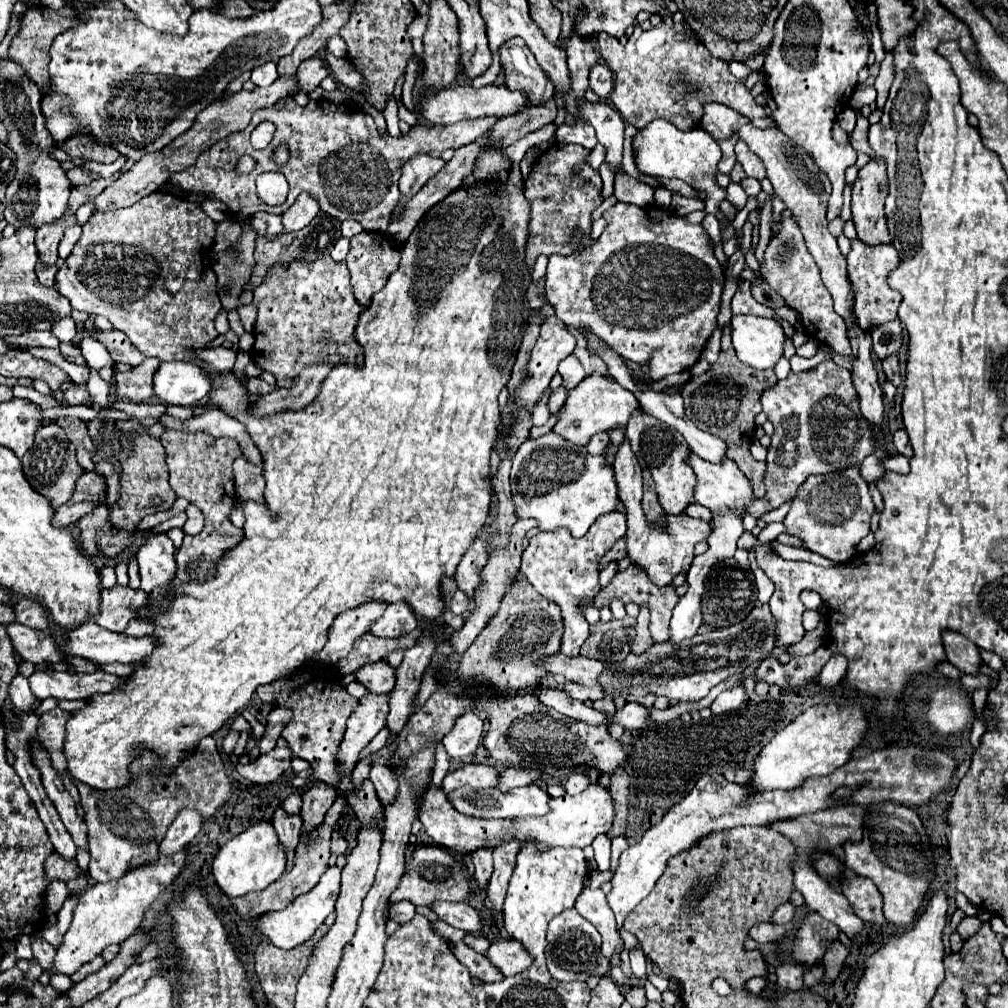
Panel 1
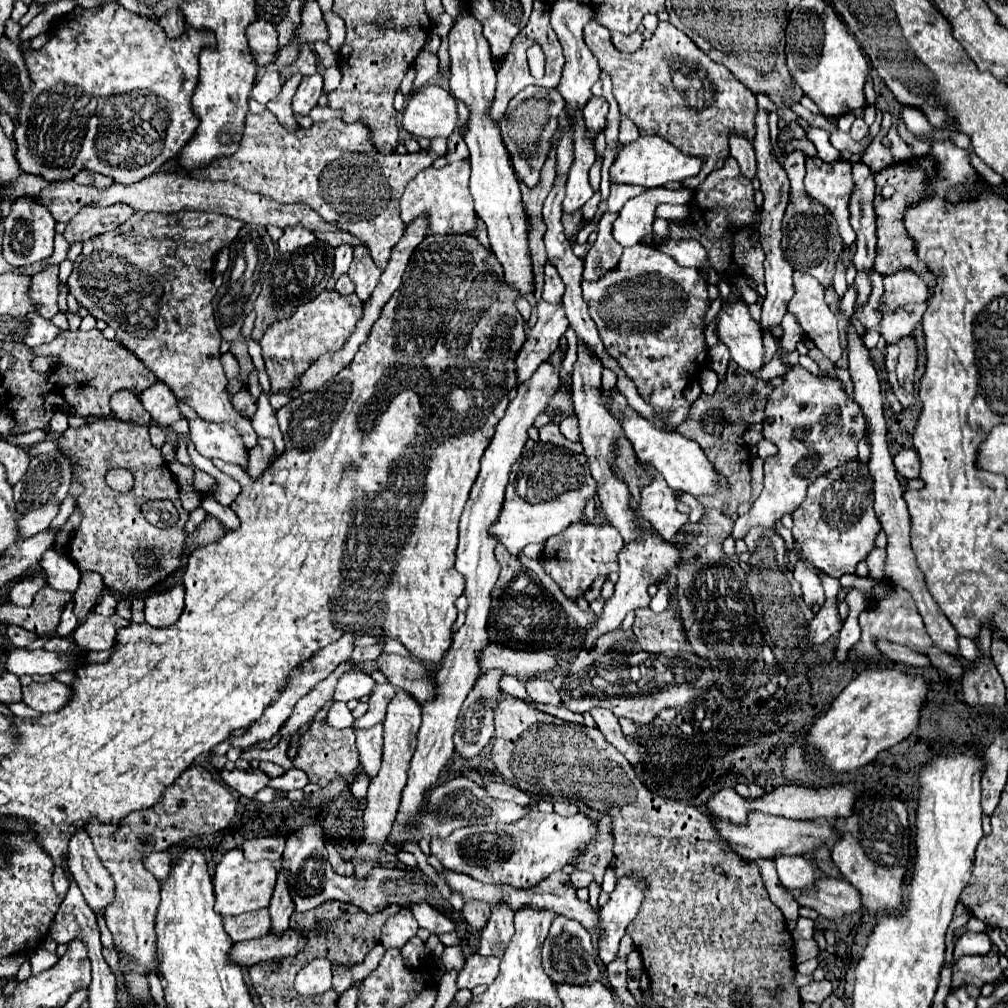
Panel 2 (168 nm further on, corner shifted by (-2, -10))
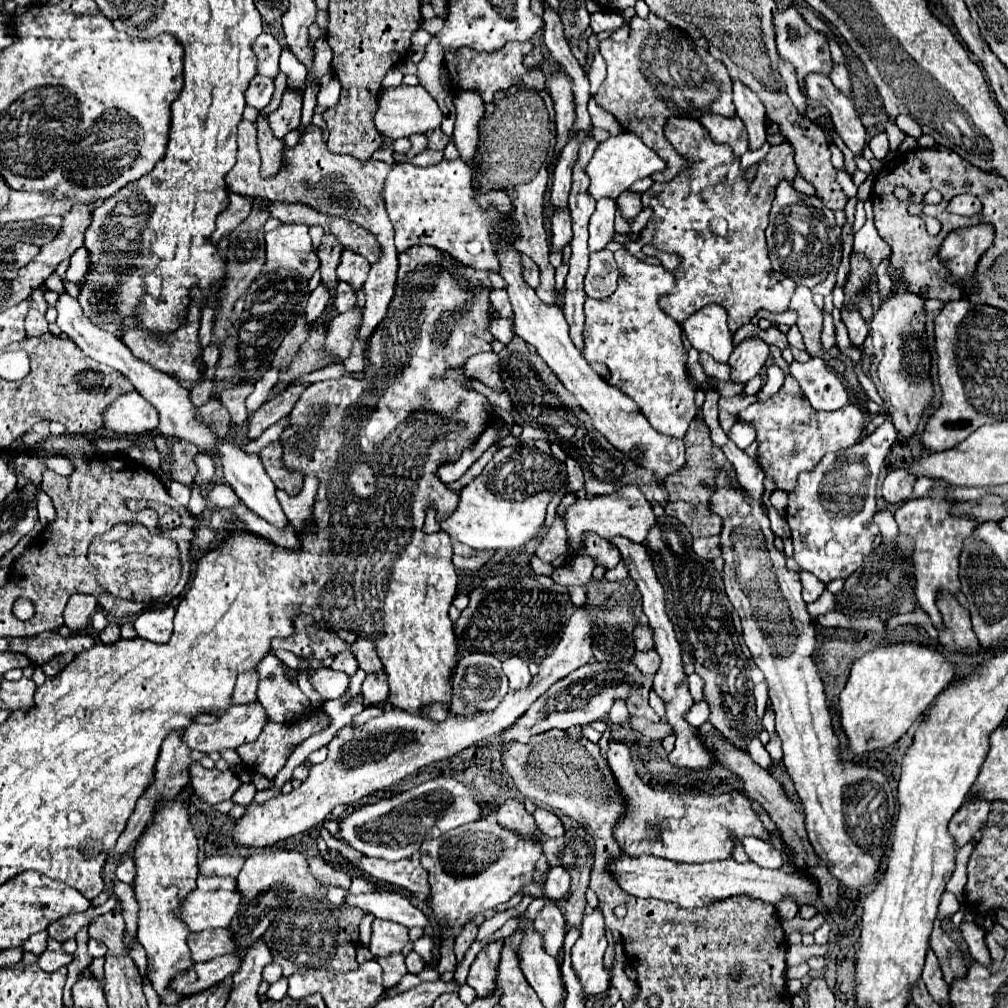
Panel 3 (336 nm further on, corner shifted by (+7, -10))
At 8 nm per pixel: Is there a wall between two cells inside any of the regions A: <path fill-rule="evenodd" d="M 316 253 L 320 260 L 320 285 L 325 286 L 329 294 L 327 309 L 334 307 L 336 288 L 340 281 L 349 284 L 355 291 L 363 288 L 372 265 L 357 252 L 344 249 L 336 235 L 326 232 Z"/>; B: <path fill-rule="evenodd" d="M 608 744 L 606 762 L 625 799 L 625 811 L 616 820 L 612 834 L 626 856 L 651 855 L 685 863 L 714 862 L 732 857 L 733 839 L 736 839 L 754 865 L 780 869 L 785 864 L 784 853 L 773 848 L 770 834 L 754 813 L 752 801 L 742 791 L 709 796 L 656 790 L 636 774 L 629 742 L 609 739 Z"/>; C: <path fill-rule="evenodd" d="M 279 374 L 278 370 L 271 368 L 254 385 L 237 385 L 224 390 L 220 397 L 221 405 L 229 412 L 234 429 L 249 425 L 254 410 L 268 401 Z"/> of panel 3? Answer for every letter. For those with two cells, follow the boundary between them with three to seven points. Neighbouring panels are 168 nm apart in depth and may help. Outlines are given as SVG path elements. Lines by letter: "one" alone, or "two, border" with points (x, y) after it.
A: two, border (344, 249), (340, 253), (335, 269), (336, 276), (340, 280)
B: two, border (739, 840), (747, 835), (752, 835), (770, 843)
C: two, border (253, 385), (252, 391), (244, 400), (246, 410), (244, 421), (246, 423)

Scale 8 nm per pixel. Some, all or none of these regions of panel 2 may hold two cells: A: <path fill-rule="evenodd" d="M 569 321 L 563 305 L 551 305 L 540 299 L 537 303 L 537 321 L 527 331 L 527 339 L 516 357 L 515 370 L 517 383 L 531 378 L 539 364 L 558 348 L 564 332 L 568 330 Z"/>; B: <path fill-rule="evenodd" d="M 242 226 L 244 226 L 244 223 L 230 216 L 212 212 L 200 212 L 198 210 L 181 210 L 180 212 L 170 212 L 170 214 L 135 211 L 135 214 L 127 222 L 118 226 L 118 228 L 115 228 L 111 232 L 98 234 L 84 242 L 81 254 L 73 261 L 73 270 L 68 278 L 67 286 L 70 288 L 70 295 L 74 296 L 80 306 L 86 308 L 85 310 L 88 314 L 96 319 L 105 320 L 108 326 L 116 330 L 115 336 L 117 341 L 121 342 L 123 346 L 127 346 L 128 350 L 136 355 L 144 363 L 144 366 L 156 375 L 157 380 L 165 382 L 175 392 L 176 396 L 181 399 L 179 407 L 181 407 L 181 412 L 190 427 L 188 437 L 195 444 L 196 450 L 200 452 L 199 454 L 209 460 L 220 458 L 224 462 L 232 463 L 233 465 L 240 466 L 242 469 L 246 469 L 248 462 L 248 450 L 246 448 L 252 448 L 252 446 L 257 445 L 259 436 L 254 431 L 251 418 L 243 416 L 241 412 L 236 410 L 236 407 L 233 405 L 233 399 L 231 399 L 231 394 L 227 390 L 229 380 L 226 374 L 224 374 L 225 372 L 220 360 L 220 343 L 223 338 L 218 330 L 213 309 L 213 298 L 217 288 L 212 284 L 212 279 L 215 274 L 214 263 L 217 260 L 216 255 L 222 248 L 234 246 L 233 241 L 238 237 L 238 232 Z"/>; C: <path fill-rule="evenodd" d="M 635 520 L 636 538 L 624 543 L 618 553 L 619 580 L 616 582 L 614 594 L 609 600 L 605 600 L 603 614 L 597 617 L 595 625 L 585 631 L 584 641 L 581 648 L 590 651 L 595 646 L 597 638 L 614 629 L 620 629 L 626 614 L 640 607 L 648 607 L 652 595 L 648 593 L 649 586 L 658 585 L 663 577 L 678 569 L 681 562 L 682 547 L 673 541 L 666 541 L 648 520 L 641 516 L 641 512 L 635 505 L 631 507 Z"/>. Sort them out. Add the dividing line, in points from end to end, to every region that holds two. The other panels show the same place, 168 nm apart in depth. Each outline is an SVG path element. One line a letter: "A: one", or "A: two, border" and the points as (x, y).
A: one
B: two, border (181, 401), (189, 405), (200, 417), (207, 421), (231, 425), (246, 447)
C: one

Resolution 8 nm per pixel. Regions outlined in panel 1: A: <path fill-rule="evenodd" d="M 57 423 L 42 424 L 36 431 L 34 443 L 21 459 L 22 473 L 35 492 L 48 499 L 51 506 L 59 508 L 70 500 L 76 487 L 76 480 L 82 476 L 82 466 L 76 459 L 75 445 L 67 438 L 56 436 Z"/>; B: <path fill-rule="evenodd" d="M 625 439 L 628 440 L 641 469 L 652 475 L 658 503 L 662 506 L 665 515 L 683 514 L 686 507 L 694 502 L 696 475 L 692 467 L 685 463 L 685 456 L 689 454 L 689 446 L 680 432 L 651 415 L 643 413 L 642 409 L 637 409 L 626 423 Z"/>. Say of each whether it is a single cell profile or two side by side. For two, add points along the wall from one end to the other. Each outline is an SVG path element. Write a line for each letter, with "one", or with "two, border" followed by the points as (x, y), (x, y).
A: one
B: one

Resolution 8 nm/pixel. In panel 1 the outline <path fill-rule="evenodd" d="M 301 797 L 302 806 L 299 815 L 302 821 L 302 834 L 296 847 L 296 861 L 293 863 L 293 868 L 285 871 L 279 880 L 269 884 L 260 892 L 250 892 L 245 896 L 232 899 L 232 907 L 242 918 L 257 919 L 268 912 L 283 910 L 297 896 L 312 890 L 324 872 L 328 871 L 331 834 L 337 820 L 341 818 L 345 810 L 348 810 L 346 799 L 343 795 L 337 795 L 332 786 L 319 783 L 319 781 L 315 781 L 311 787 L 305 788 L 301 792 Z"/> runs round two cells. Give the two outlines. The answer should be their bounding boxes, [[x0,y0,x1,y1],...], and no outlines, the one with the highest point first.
[[301,781,337,833],[232,795,348,919]]

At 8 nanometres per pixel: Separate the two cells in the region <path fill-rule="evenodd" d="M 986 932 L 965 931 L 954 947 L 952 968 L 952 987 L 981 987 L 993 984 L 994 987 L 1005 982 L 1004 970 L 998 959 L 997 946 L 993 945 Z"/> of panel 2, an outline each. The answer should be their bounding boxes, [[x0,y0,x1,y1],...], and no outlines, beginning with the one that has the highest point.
[[954,930,993,961],[952,945,1005,987]]

